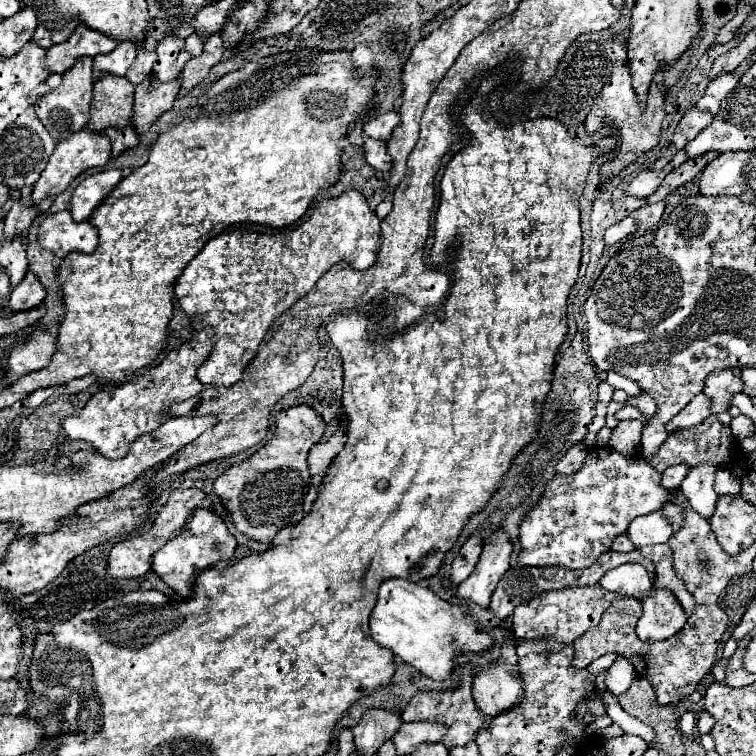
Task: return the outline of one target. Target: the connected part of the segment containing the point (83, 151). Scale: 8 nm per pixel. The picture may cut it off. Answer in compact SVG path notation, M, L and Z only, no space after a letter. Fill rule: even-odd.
M80 130L76 134L70 134L68 138L64 138L62 142L56 144L44 172L40 174L38 182L34 184L34 192L32 192L32 202L36 204L38 200L46 198L46 196L56 196L60 194L70 182L72 178L76 178L78 174L82 174L84 170L92 168L92 166L106 166L106 162L110 160L110 140L104 132L90 132L90 130Z

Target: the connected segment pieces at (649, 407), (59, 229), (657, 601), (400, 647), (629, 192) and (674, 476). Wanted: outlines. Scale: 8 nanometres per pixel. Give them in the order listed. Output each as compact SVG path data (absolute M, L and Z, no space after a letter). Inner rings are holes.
M644 392L640 396L636 396L636 398L628 398L628 404L630 406L636 406L646 416L646 422L650 422L652 416L654 416L654 412L656 412L654 400L648 394L644 394Z
M68 210L50 214L38 228L38 242L42 248L56 252L84 252L92 254L98 244L98 232L90 222L74 222Z
M654 588L650 600L642 602L642 616L636 626L636 634L642 642L658 642L674 636L686 624L682 606L666 590Z
M386 578L378 588L378 600L370 614L370 636L392 650L432 680L446 680L460 652L482 652L492 644L488 632L480 632L466 610L438 598L428 586L404 578Z
M666 166L664 170L656 172L656 170L644 170L638 176L634 176L630 180L630 184L626 186L624 194L626 196L634 196L634 198L646 198L650 196L650 192L654 192L654 188L658 188L658 184L664 180L664 176L668 174L668 170L672 170L670 166Z
M682 464L682 466L670 466L670 468L666 468L664 472L662 472L662 486L666 488L666 490L674 490L674 488L678 488L680 486L680 482L684 480L684 476L686 476L686 472L688 472L688 468Z

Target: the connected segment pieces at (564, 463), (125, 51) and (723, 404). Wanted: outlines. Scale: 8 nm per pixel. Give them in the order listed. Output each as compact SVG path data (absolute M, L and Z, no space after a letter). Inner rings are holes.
M576 444L576 446L572 446L566 454L564 454L564 458L556 464L556 472L558 474L570 474L570 472L576 472L578 468L580 468L580 464L582 464L582 460L586 458L586 452L588 452L588 448L586 448L586 444Z
M132 40L120 42L112 52L100 54L94 58L94 80L102 76L102 72L110 72L116 76L124 76L130 64L136 60L136 44Z
M738 368L712 372L704 386L704 394L712 400L712 414L726 412L730 406L730 396L736 392L742 392L742 380Z

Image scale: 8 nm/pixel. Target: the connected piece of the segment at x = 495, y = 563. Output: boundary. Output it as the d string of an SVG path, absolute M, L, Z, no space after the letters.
M504 532L492 534L484 542L484 550L474 572L470 574L468 580L464 580L458 586L456 596L486 610L500 576L510 568L508 564L510 552L512 552L512 544L508 536Z

